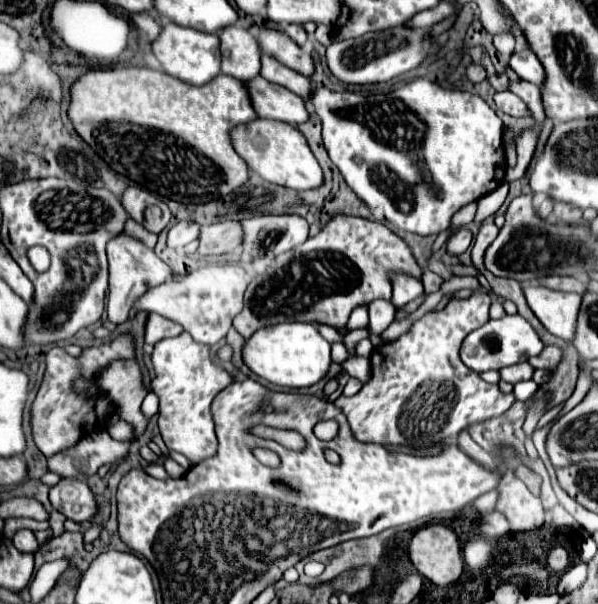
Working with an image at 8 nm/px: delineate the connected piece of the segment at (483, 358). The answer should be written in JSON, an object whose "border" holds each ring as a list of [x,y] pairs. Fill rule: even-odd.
{"border":[[[505,315],[501,319],[489,319],[483,327],[475,329],[461,345],[461,359],[473,371],[489,371],[489,369],[503,369],[507,365],[515,365],[535,357],[543,351],[543,343],[535,329],[525,321],[521,315]]]}

